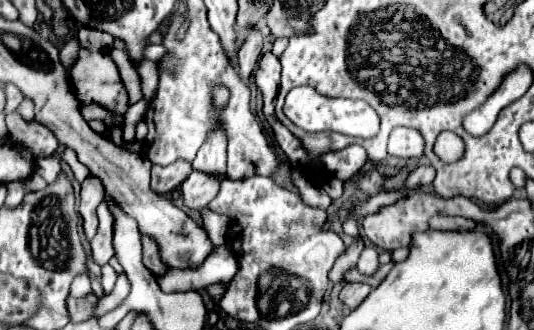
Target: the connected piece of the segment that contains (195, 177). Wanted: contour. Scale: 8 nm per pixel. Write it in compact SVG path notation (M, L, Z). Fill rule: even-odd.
M193 170L191 176L181 186L183 204L187 208L199 210L207 206L221 190L221 182L227 178L227 174L205 174Z

